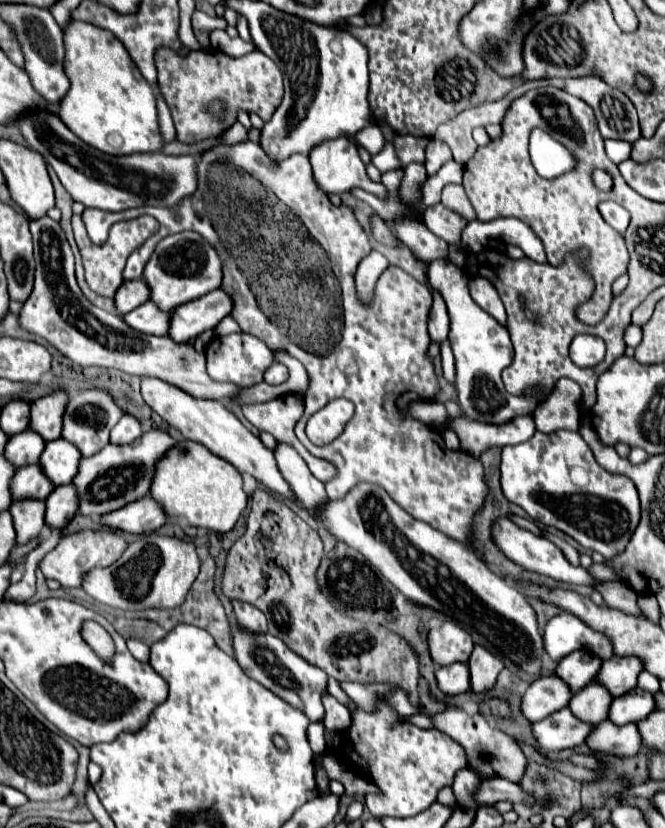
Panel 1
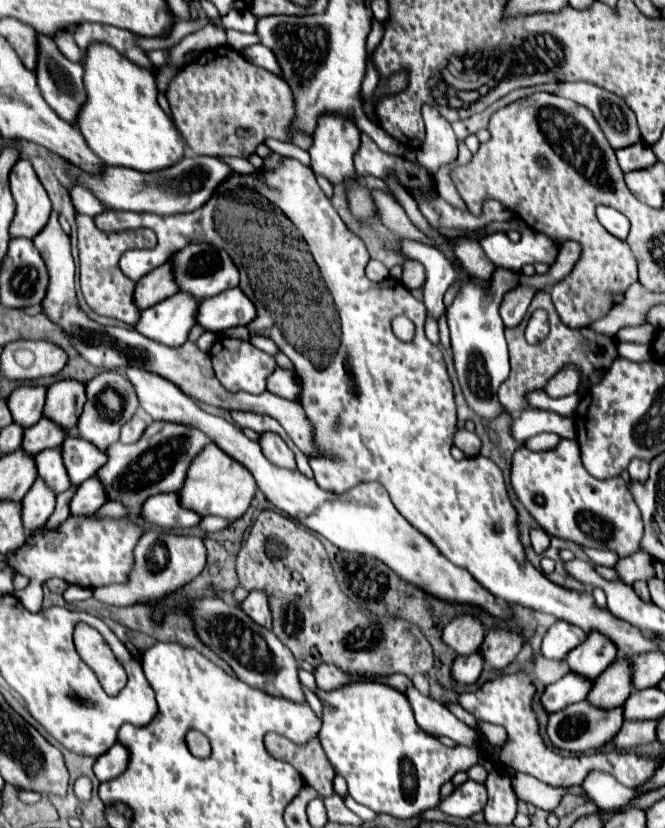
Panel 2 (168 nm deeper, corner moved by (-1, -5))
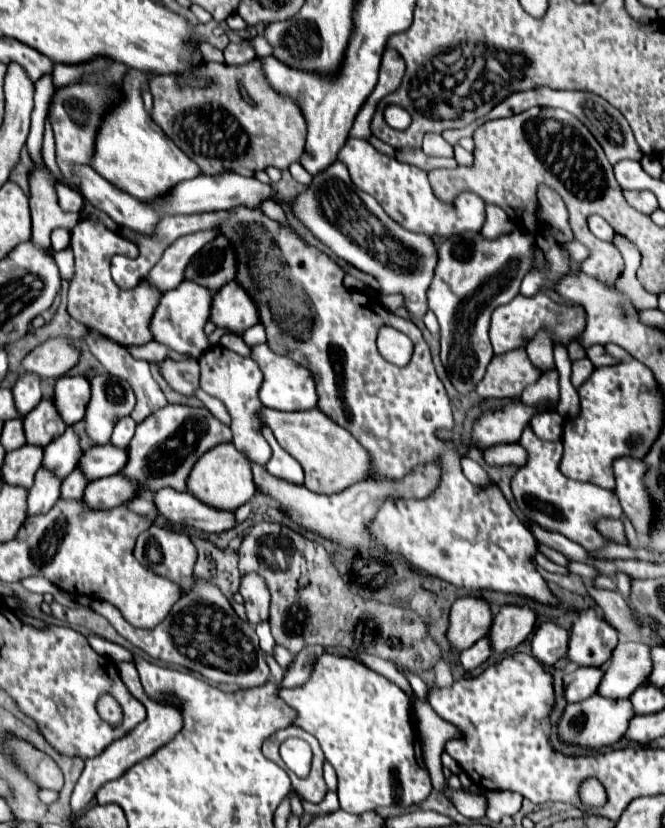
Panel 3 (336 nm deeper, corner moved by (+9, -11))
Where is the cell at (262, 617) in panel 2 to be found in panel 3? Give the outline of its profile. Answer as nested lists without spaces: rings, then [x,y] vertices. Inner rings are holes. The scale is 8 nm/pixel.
[[[245,574],[239,588],[241,596],[245,598],[245,610],[249,616],[249,624],[257,626],[259,622],[269,618],[269,588],[259,574]]]

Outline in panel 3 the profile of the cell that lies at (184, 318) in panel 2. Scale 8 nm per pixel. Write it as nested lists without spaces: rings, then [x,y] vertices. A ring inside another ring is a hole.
[[[183,280],[177,288],[163,294],[163,302],[159,302],[157,312],[151,320],[151,332],[157,342],[165,344],[167,348],[185,354],[193,360],[199,360],[203,354],[209,352],[211,344],[205,334],[205,322],[209,320],[209,310],[213,302],[213,292],[205,290],[205,286],[197,286],[195,282]]]

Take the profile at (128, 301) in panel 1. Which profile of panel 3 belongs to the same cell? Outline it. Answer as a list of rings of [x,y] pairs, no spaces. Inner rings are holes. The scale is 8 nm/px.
[[[203,230],[203,232],[193,232],[189,236],[181,236],[175,240],[171,246],[165,248],[161,260],[151,268],[147,280],[159,288],[161,292],[173,290],[183,282],[185,266],[197,254],[205,244],[215,240],[217,230]]]

